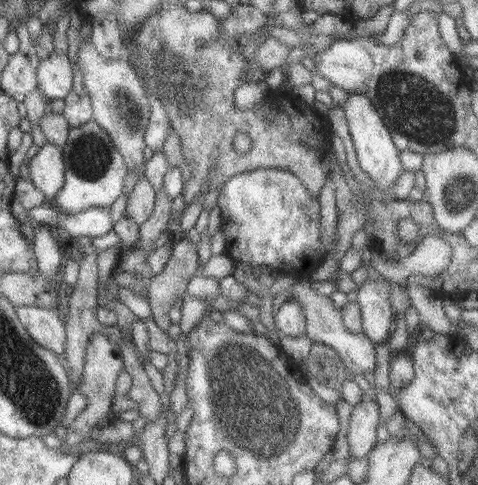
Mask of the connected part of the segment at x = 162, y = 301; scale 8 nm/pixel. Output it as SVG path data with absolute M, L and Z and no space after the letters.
M179 235L173 243L173 254L163 270L152 277L144 294L149 302L151 316L157 326L167 333L171 320L167 316L175 298L185 294L188 282L199 272L198 249L187 236Z

